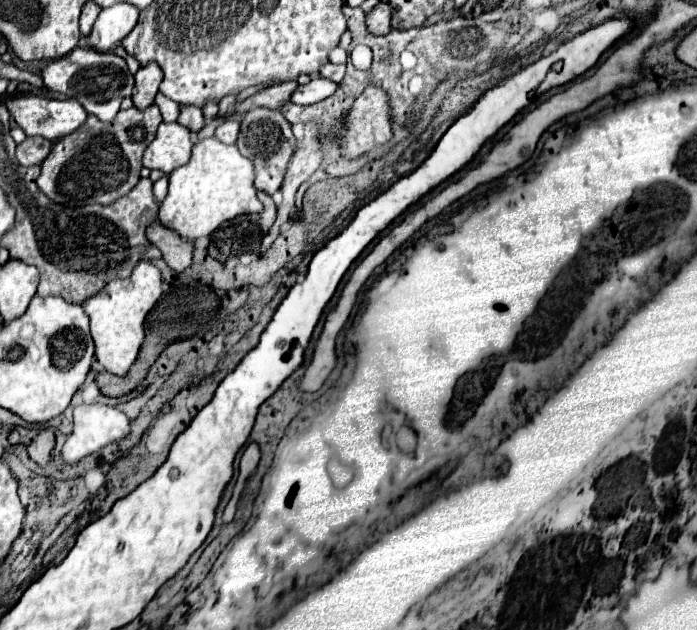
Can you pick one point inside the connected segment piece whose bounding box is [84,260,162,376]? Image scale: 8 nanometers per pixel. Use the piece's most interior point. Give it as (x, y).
(117, 314)

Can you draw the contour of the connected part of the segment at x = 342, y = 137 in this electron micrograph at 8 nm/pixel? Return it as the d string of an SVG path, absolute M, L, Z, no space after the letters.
M368 84L368 88L354 100L346 116L342 116L332 128L334 140L340 144L340 150L346 158L354 160L362 154L368 154L376 146L384 146L392 140L392 114L390 114L390 98L382 86Z

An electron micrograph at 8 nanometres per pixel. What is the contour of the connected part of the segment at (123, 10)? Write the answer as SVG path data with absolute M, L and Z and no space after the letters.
M124 2L102 8L98 20L92 26L92 32L88 34L88 44L100 52L116 48L122 42L122 38L128 36L136 26L138 14L140 10L136 6Z

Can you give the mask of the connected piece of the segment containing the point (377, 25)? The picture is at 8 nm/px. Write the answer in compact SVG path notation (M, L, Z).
M380 2L372 12L366 14L366 26L376 36L386 36L392 30L390 22L392 22L392 8L390 8L390 4Z

